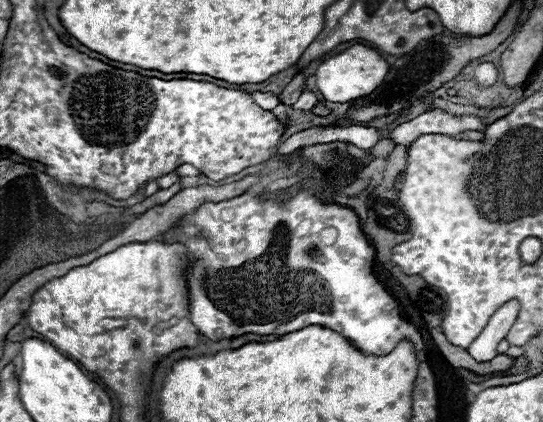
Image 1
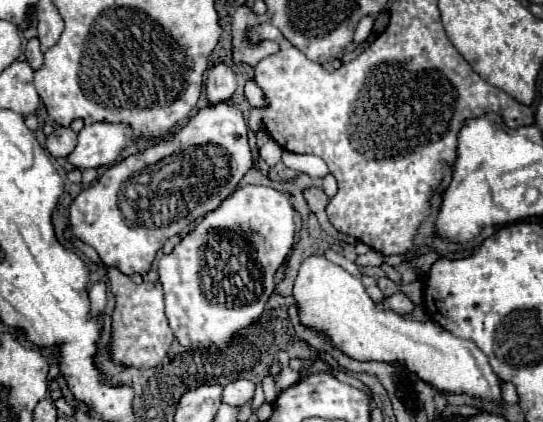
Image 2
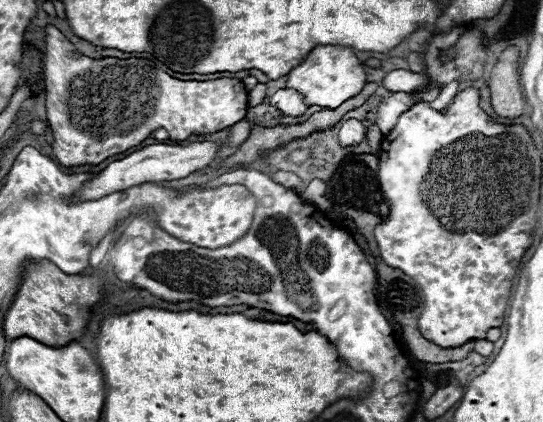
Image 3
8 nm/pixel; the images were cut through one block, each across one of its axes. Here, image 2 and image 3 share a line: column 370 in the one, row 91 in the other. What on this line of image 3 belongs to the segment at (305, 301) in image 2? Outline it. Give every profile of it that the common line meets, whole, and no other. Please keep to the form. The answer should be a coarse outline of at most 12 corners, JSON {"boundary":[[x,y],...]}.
{"boundary":[[318,46],[288,74],[308,106],[338,108],[366,84],[354,50]]}

